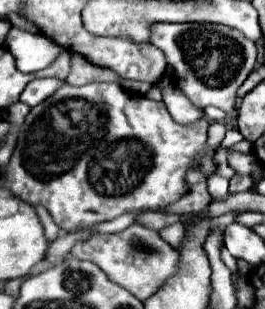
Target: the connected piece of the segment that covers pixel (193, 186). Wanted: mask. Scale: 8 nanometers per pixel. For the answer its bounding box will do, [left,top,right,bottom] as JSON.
[159,170,211,214]

